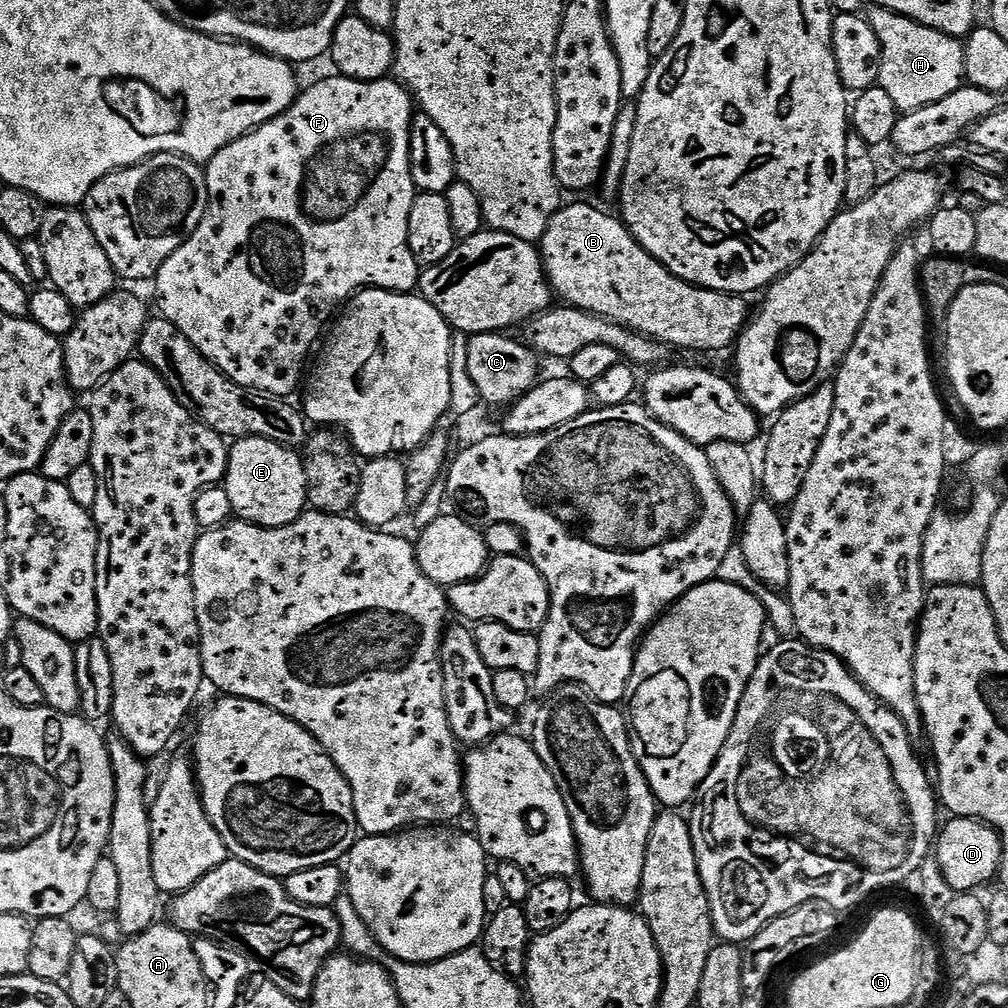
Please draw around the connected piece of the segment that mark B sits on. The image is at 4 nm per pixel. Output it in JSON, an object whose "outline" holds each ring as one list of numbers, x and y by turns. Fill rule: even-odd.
{"outline":[[572,204,570,206,563,205,555,215,553,215,551,217,551,219,548,222,548,228,547,230,544,232,544,236,542,238,542,240,540,241,540,253,541,256,543,258,543,260,545,261,545,270,546,270,546,274,547,274,547,278,549,280,549,283,551,285,552,290,560,297,560,295,565,299,563,300,569,307,574,307,574,308,578,308,578,309,582,309,584,312,592,312,594,313,596,316,602,316,602,317,606,317,608,320,612,320,612,321,616,321,618,322,620,325,626,325,627,328,630,329,634,329,636,332,640,332,642,333,644,336,648,336,650,338,652,338,653,340,657,340,660,343,664,343,667,344,667,346,669,346,670,348,692,348,694,350,722,350,726,347,728,347,728,349,736,342,736,340,739,339,739,335,743,332,745,326,747,325,747,322,749,321,750,318,750,312,749,312,749,316,748,316,748,306,747,304,743,301,745,300,741,295,738,294,731,294,731,293,725,293,725,292,718,292,718,291,710,291,708,288,699,288,694,284,690,284,687,283,686,281,678,278,676,275,674,275,671,271,669,271,669,269,667,267,665,267,664,264,658,262,657,259,655,259,652,255,650,255,650,251,652,251,652,248,649,248,648,251,646,251,645,248,648,247,648,244,645,244,644,247,642,247,642,243,644,242,644,240,642,240,640,243,634,239,634,237,632,236,632,233,636,230,636,228,632,229,632,231,630,232,628,227,631,226,632,224,632,220,629,220,626,224,624,224,624,222,619,218,619,217,612,217,588,204]]}

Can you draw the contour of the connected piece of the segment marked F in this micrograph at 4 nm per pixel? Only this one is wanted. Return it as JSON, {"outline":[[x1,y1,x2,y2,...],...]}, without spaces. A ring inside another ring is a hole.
{"outline":[[332,74,329,80,318,81,309,92,301,91,295,104,281,116,275,116,270,123,226,145,207,161,208,194,211,197,208,213,195,234,178,250,174,250,171,258,162,265,154,277,154,285,156,296,160,299,159,315,178,326,178,330,190,338,192,345,212,364,217,364,228,379,253,392,281,398,291,397,291,392,299,386,304,376,308,355,315,350,324,327,333,323,337,313,357,292,369,288,386,288,390,292,408,294,419,285,422,268,417,264,408,241,410,214,418,195,412,177,412,104,414,108,413,93,395,78,352,80,348,76]]}

